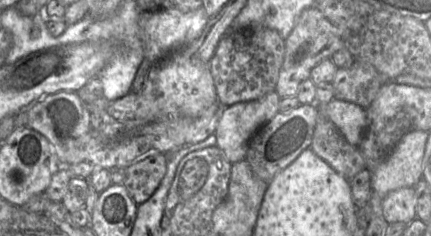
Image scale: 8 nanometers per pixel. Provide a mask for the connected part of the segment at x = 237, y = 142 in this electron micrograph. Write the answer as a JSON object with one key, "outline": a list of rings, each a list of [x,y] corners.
{"outline":[[[271,91],[258,99],[224,108],[214,135],[216,146],[231,164],[245,159],[251,136],[279,112],[280,99]]]}

